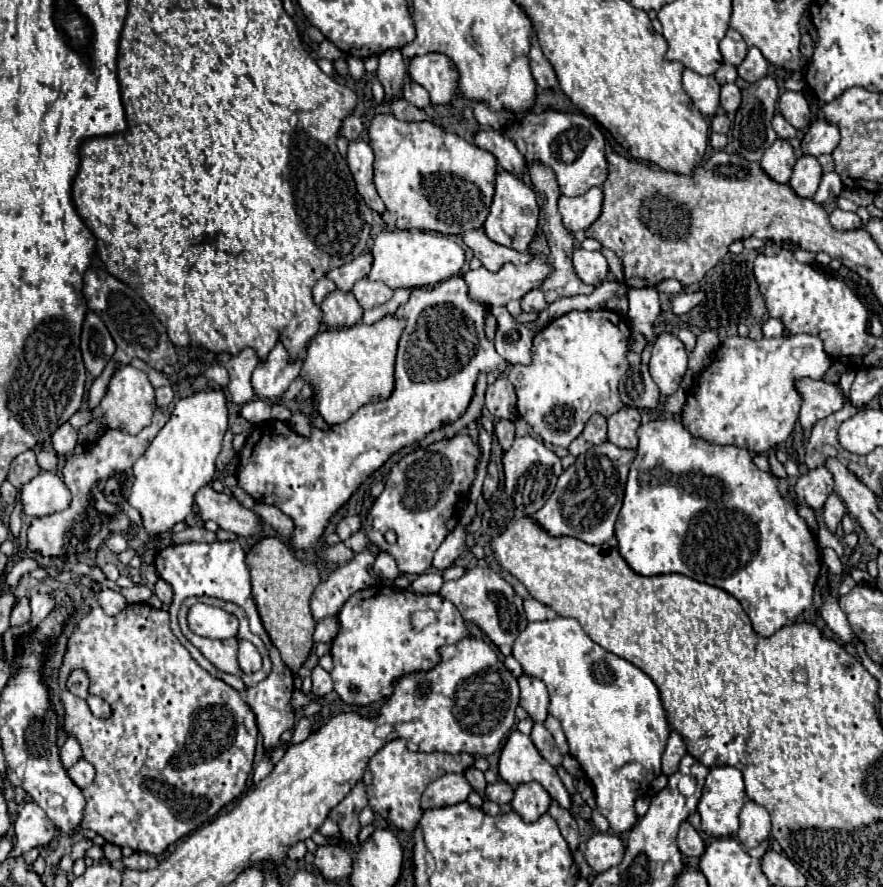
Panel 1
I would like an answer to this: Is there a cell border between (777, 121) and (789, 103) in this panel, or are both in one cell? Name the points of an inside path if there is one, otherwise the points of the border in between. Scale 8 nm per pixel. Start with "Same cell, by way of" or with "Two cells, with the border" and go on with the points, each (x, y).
Two cells, with the border (777, 111), (801, 135)

